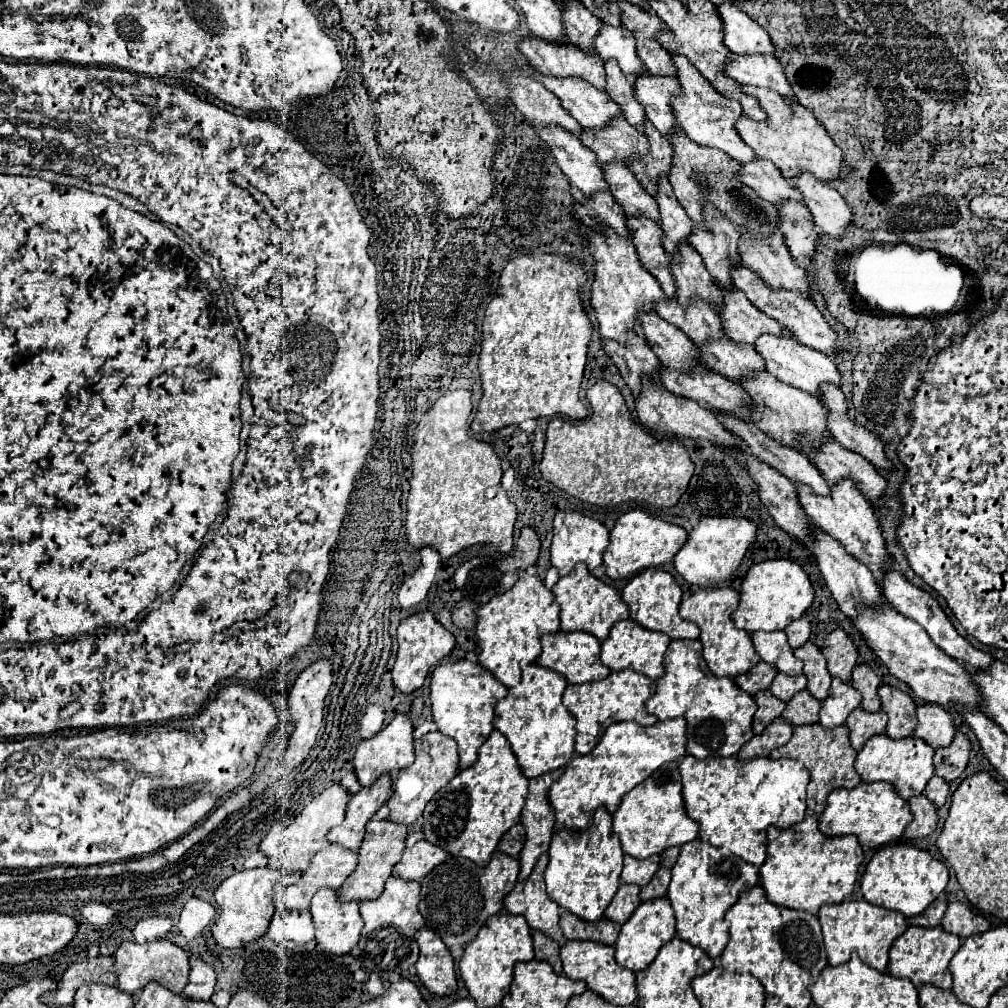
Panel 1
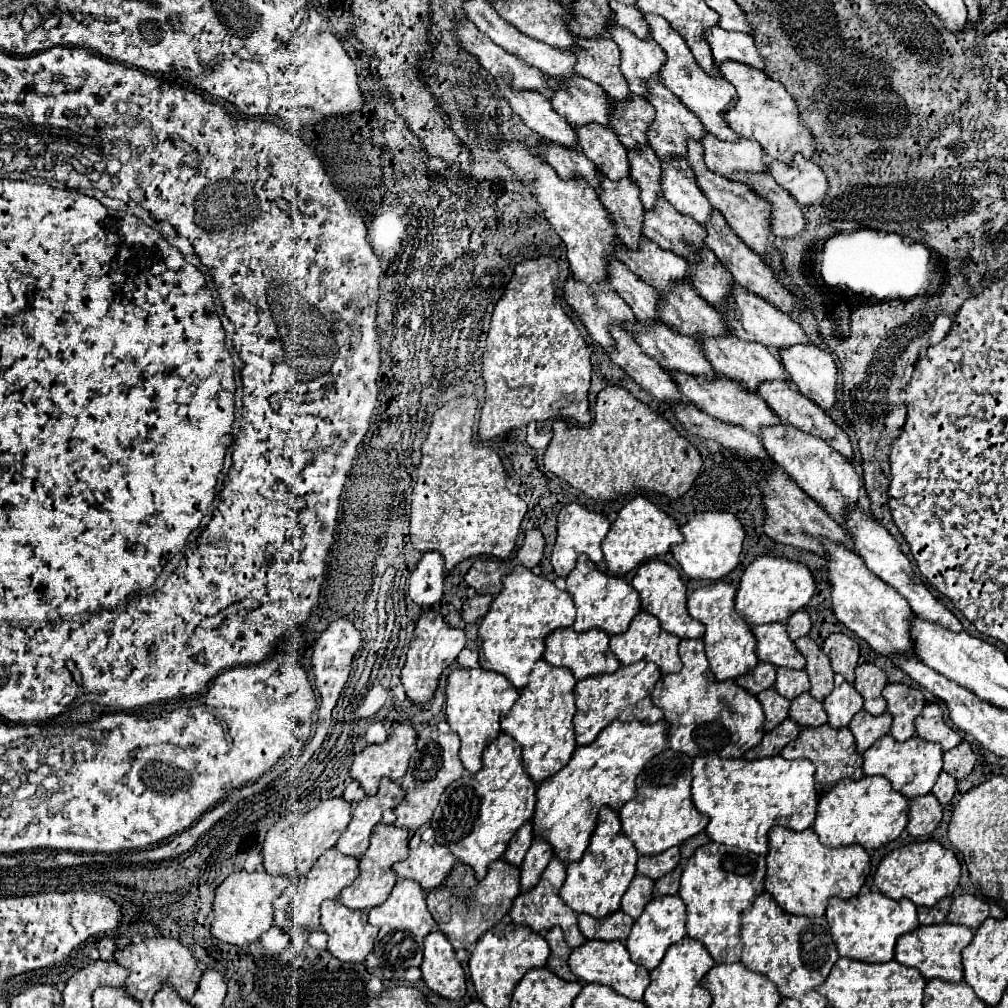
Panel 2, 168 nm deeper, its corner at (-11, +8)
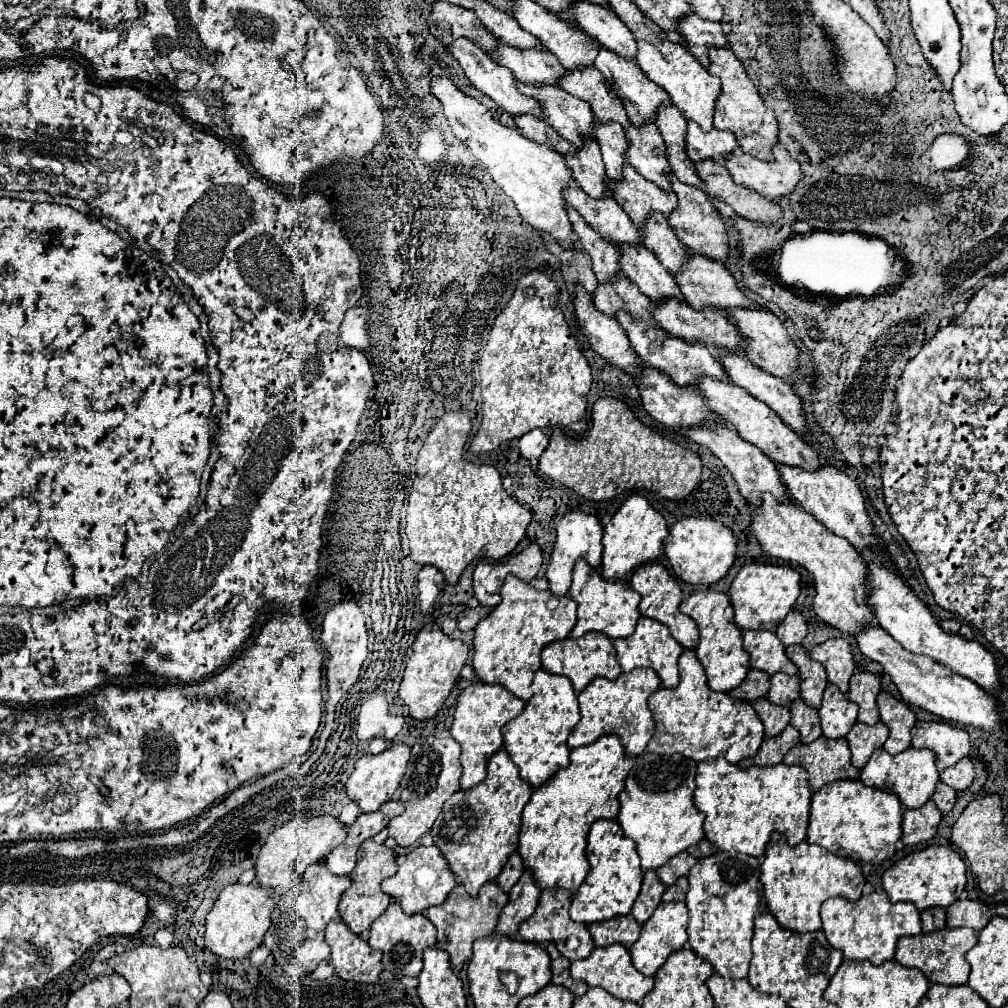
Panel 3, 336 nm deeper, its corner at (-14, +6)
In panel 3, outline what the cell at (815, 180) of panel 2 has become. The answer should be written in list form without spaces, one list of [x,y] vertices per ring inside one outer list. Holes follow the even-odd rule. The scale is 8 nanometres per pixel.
[[[775,145],[771,161],[759,161],[745,153],[731,153],[723,163],[737,185],[753,189],[769,199],[791,193],[801,179],[799,163],[793,161],[781,145]]]

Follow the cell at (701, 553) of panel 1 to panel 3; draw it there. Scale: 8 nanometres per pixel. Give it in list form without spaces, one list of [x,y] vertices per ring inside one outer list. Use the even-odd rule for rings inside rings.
[[[685,517],[669,527],[669,535],[663,541],[663,551],[675,571],[675,575],[691,585],[711,585],[717,583],[735,561],[737,541],[723,523],[713,519]]]

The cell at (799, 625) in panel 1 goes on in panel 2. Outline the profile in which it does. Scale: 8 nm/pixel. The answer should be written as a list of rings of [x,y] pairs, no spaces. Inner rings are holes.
[[[806,609],[794,613],[794,615],[786,621],[786,627],[788,627],[788,635],[790,635],[792,641],[808,635],[810,629],[812,629],[812,621],[810,621],[810,615],[806,613]]]

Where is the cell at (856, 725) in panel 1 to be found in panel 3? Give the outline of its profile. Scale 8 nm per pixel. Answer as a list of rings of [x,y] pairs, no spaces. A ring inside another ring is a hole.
[[[855,723],[853,729],[847,733],[847,743],[851,749],[851,763],[861,771],[865,767],[865,763],[869,761],[871,753],[879,747],[883,747],[883,743],[889,737],[889,729],[883,723],[875,723],[875,725],[863,725],[863,723]]]

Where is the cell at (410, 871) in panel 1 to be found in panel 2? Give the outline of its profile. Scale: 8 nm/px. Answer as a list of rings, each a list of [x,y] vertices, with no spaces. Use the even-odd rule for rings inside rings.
[[[430,839],[422,841],[416,849],[412,849],[408,859],[396,863],[394,871],[398,877],[414,879],[424,887],[424,891],[430,891],[444,881],[454,863],[456,857],[450,851],[446,851],[446,847]]]

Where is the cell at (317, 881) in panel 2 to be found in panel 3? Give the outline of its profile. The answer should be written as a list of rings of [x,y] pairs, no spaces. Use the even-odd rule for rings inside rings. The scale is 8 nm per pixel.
[[[323,863],[311,865],[295,891],[289,891],[277,901],[273,911],[273,925],[265,933],[265,945],[275,957],[275,965],[291,973],[293,967],[299,967],[299,973],[313,973],[321,961],[329,961],[329,945],[325,943],[325,927],[331,921],[339,919],[337,905],[343,891],[351,885],[349,877],[337,877],[327,871]]]

